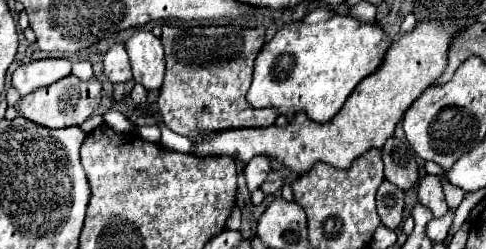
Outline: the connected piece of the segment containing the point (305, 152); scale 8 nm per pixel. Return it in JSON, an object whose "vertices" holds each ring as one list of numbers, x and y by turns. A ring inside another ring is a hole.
{"vertices":[[419,22,413,32,401,34,393,40,383,66,359,82,353,94,347,98,339,114,335,114,329,122,313,122,301,110,293,116,293,120,279,128,239,128,239,130,225,130,209,140,195,142,195,150,201,156,233,156,235,160,247,164,255,156,267,156,279,160,283,166,293,170,297,176,309,172,317,162,325,162,335,166,337,170,347,170,355,158,365,154,371,148,381,148,397,122,403,118,405,110,431,86,433,80,443,74,447,66,447,50,453,36,459,32,459,26,441,26,439,22]]}

